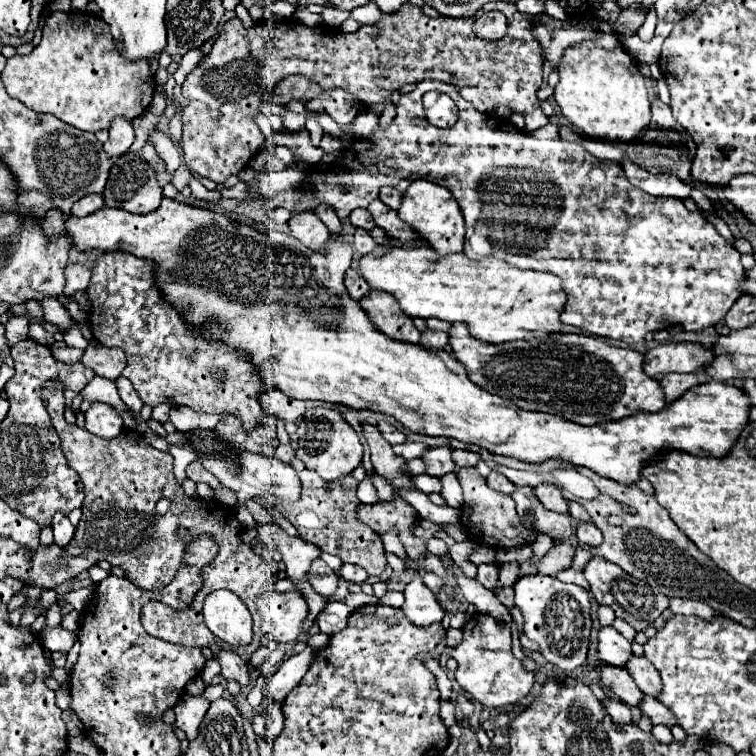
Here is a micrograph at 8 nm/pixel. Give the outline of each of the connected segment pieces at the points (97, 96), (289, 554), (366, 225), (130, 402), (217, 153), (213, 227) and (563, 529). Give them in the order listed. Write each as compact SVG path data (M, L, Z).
M61 13L47 17L41 43L29 55L13 55L1 81L7 93L37 113L51 113L57 119L95 133L109 129L113 117L135 119L143 115L155 93L155 79L149 63L119 57L109 25L93 13Z
M267 523L259 527L259 541L265 545L277 545L277 549L283 553L285 573L287 577L301 589L309 603L309 615L307 621L303 621L303 635L309 635L311 627L315 625L315 617L323 611L323 605L327 605L329 597L317 593L309 583L309 567L313 559L319 557L319 547L303 541L301 537L289 537L285 531L277 529L275 523Z
M355 209L351 215L349 215L349 221L353 227L359 227L359 229L365 229L365 231L371 231L375 227L373 223L373 217L367 209Z
M119 377L117 381L115 381L115 385L117 385L117 391L119 391L119 397L121 397L121 401L129 407L129 409L133 409L133 411L141 411L141 407L143 407L143 401L139 399L139 395L135 393L135 389L133 389L133 385L131 385L131 381L129 379L125 379L125 377Z
M499 1L499 3L491 3L491 5L487 5L487 7L489 7L489 9L497 9L497 11L501 11L503 15L515 15L513 25L511 25L511 21L507 21L507 23L509 23L507 35L505 35L503 39L497 39L495 43L489 43L489 45L487 45L487 41L475 37L475 33L473 33L473 29L471 29L473 19L447 19L447 17L431 19L431 17L427 17L427 15L421 13L421 11L419 11L419 13L409 13L409 11L403 11L403 9L397 11L397 13L383 13L383 19L379 21L379 25L375 25L375 27L363 25L359 31L349 33L349 35L347 35L347 33L341 33L339 29L331 29L331 27L327 27L327 25L323 25L323 27L305 27L305 25L299 25L299 23L291 23L291 25L277 25L277 27L271 27L271 25L265 25L265 23L257 23L253 29L245 29L239 19L227 21L227 23L223 25L221 35L219 35L219 39L215 41L211 53L205 57L205 61L199 63L199 67L197 67L193 73L187 75L187 79L185 79L185 83L183 83L183 95L189 99L189 105L183 109L183 117L181 117L181 121L183 121L183 143L181 143L181 147L183 147L185 165L187 165L193 173L197 173L197 175L201 175L201 177L207 177L207 179L211 179L211 181L215 181L215 183L223 183L229 175L237 175L241 169L245 169L245 167L249 165L251 157L253 157L255 153L259 153L259 151L263 149L263 145L267 143L267 135L265 135L265 133L259 129L259 125L253 121L253 113L259 111L259 105L263 103L263 93L265 93L271 85L275 85L277 81L281 81L283 77L289 77L289 75L305 75L305 77L317 81L323 91L331 91L331 89L337 89L337 87L339 87L339 89L345 89L345 91L349 91L351 95L355 95L355 97L357 97L361 103L365 103L365 105L375 105L375 103L389 101L391 89L399 89L399 87L403 87L405 83L419 83L419 81L423 81L423 79L441 79L441 81L447 81L447 83L455 85L459 91L465 91L465 99L471 101L481 113L491 113L495 107L507 105L507 107L511 107L515 113L523 113L523 115L525 115L525 131L535 131L535 129L547 125L547 123L549 123L549 117L541 111L541 103L539 103L539 99L537 99L537 91L541 89L541 81L543 81L543 75L541 75L541 73L543 73L543 49L539 49L539 41L535 41L535 37L533 37L533 33L531 33L531 25L535 23L535 17L527 17L527 15L519 13L519 11L515 9L515 3L501 3L501 1Z
M163 199L159 209L147 215L131 215L123 209L103 207L87 217L69 215L65 219L59 211L51 211L41 225L49 237L69 233L75 247L81 251L127 251L135 257L155 261L159 267L157 287L169 303L177 305L185 321L205 329L211 337L219 337L231 349L247 353L261 369L267 383L279 387L289 397L319 399L351 409L369 409L391 415L413 433L453 437L461 443L479 445L495 455L509 455L525 463L563 459L617 483L633 485L641 479L641 469L645 465L669 451L685 451L699 457L725 457L749 421L749 397L737 385L719 381L697 385L659 413L637 413L621 421L609 421L605 423L605 429L599 425L583 427L549 413L527 411L523 417L517 409L495 405L493 395L469 381L463 365L461 371L455 373L447 369L439 351L391 341L371 327L369 317L363 315L363 309L359 309L359 303L349 297L343 285L343 275L351 265L351 245L343 235L335 235L335 245L325 253L313 253L299 245L297 239L289 239L287 245L273 245L267 233L259 233L253 227L237 225L225 215L183 205L173 199Z
M519 487L513 493L513 501L517 505L517 513L525 529L531 529L535 533L545 533L553 541L563 541L573 535L571 517L545 509L535 497L531 487Z

